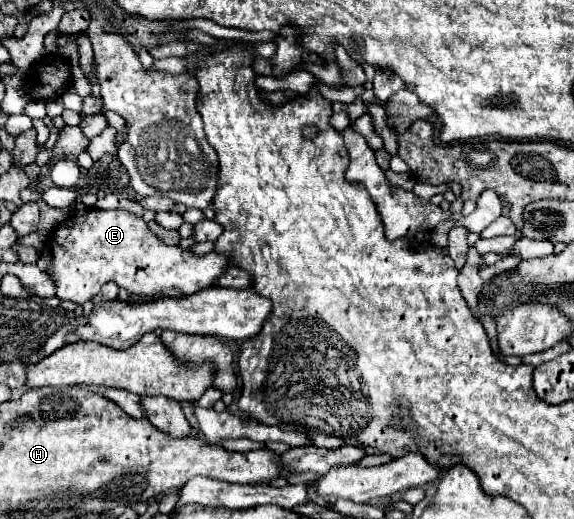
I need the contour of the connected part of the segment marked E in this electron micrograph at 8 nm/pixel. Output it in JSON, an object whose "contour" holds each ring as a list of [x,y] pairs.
{"contour":[[[93,208],[85,214],[73,214],[55,228],[51,243],[46,247],[53,254],[53,270],[49,274],[57,284],[57,296],[77,304],[93,298],[103,282],[109,280],[117,282],[117,286],[125,288],[129,294],[139,296],[161,296],[165,290],[193,294],[213,286],[215,278],[227,268],[227,260],[221,254],[209,252],[199,258],[179,246],[163,244],[143,218],[123,210]]]}

